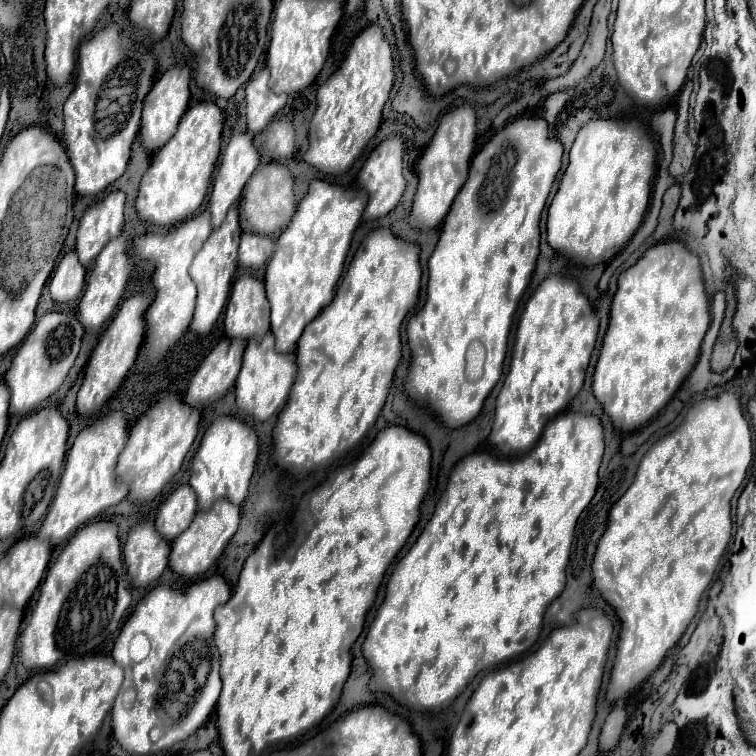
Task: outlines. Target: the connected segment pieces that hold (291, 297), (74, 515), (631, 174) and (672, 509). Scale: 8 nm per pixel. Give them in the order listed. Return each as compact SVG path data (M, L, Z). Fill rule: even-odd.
M324 180L310 182L308 194L300 200L292 222L278 238L264 280L272 306L272 334L276 336L278 352L294 352L304 328L334 298L334 288L342 276L352 234L362 218L364 206L366 194L360 190L328 184Z
M110 412L94 424L86 426L74 440L68 456L64 474L60 478L56 496L52 500L50 512L38 532L40 540L48 540L52 546L66 542L80 526L104 512L106 508L122 502L126 498L126 484L118 484L114 478L114 468L118 456L128 440L128 420L122 412Z
M592 120L578 132L570 164L548 208L548 244L558 256L582 266L598 266L618 254L638 230L650 202L656 148L638 122Z
M724 392L716 398L706 398L698 404L694 404L688 412L688 416L684 418L682 426L676 428L672 432L672 436L664 436L662 440L658 440L642 458L636 478L632 482L632 486L626 490L626 494L612 506L610 514L608 514L608 526L606 532L602 534L602 538L598 540L598 548L592 560L592 584L594 588L602 594L602 598L616 610L618 618L622 620L622 632L620 632L620 640L618 640L618 650L616 650L616 660L614 660L614 668L612 668L612 676L610 676L610 684L606 690L606 702L608 704L616 704L618 700L626 698L632 690L636 690L646 678L650 678L656 668L662 664L662 660L666 658L668 650L682 638L682 634L686 632L688 624L692 622L692 618L698 612L700 606L700 598L704 594L704 590L710 586L714 572L718 568L718 562L732 538L732 518L730 518L730 500L734 496L734 492L740 488L740 484L746 478L746 470L752 462L752 434L750 434L750 426L742 414L740 408L740 400L736 392Z

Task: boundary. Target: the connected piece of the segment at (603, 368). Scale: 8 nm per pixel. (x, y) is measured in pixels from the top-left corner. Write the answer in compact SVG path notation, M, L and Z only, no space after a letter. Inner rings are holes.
M660 242L620 274L614 320L610 308L610 324L592 384L596 400L618 430L642 428L670 402L692 372L708 326L710 310L700 262L684 244Z

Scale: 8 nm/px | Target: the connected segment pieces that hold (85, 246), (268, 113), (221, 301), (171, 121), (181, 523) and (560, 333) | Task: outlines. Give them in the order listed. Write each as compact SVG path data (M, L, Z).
M110 192L102 202L90 206L78 224L76 254L82 266L90 266L98 252L124 228L124 192Z
M268 68L252 76L246 86L246 116L248 132L260 134L272 122L272 118L286 106L286 94L274 94L268 86Z
M234 206L234 208L230 208L224 224L210 234L210 238L206 240L206 244L196 254L196 258L190 266L190 276L192 276L192 280L196 282L196 288L198 288L196 312L194 312L190 328L200 336L206 336L206 334L212 332L218 316L222 314L222 310L226 306L226 300L228 300L230 288L232 288L232 280L234 280L234 274L236 274L238 244L240 244L240 224L238 224L238 208Z
M172 66L168 68L146 94L144 108L142 108L142 122L140 122L140 142L146 144L148 152L156 152L174 136L174 128L178 128L178 120L186 112L190 100L190 68L188 66Z
M188 484L178 486L160 506L158 516L156 516L156 528L160 536L164 534L164 538L172 542L176 536L180 536L190 526L194 514L196 514L194 490Z
M548 276L536 288L536 292L528 300L520 316L510 372L496 398L494 426L490 432L490 442L496 446L496 450L500 450L502 454L514 454L516 450L522 450L522 452L530 450L538 442L538 436L542 434L542 428L546 426L546 422L566 410L568 402L580 392L584 384L590 356L596 346L596 334L598 334L598 318L576 280L570 280L564 276Z

